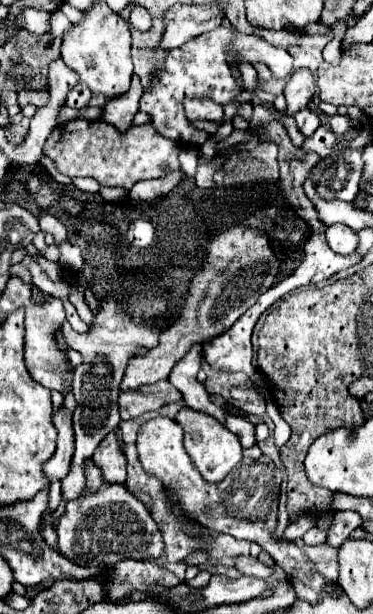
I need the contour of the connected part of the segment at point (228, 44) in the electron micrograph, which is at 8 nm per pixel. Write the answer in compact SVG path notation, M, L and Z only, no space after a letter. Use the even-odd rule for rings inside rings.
M219 25L215 31L197 35L195 39L187 41L179 49L171 49L167 53L161 67L153 69L151 83L143 91L139 111L151 117L151 125L157 129L159 135L173 139L179 145L197 145L197 147L201 147L209 139L209 133L197 129L195 125L187 121L183 101L187 97L197 97L197 99L207 97L219 105L235 101L235 97L243 89L233 77L227 57L235 57L235 59L241 57L247 61L261 61L262 59L262 62L269 66L272 74L276 74L278 80L287 80L288 74L293 72L292 56L284 49L271 47L265 39L261 39L255 33L243 33L235 27Z

